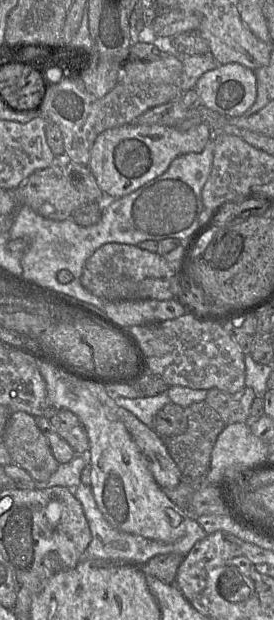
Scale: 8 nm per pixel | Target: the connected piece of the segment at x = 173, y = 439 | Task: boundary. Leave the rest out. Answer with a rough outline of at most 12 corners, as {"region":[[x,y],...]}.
{"region":[[204,400],[161,438],[184,480],[203,479],[226,424]]}

